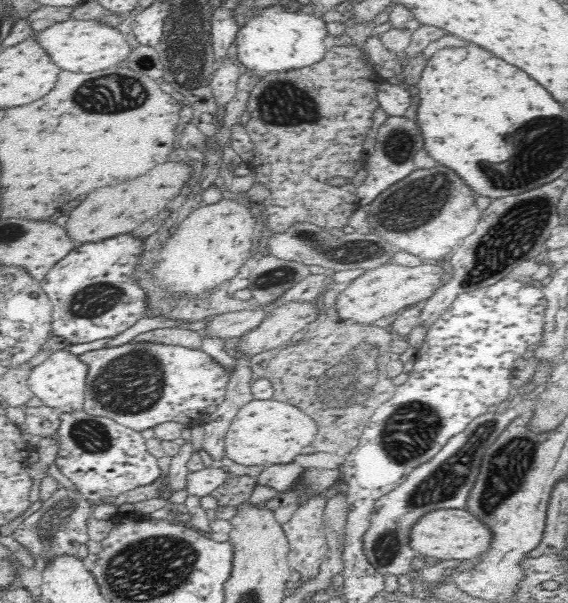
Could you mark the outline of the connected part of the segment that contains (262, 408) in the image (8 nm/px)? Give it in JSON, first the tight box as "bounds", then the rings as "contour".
{"bounds":[224,400,317,466],"contour":[[[253,400],[247,406],[243,406],[237,416],[233,418],[231,426],[225,435],[224,450],[227,458],[243,466],[259,466],[269,462],[269,464],[289,464],[295,460],[297,454],[305,446],[310,446],[317,434],[317,424],[303,414],[299,408],[285,404],[285,402],[275,402],[275,400]]]}

